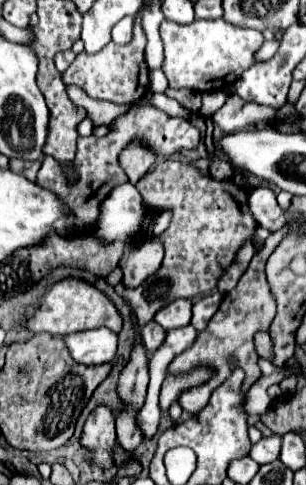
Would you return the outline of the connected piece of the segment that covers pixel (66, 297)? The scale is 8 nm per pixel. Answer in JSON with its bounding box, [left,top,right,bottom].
[27,278,123,336]

